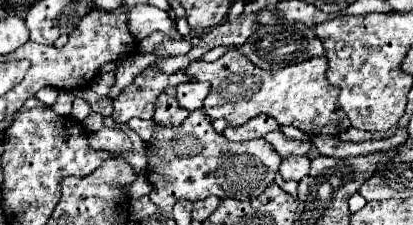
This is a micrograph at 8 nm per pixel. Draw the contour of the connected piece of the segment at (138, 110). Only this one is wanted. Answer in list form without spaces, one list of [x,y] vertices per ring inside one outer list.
[[[184,70],[176,74],[160,74],[158,76],[136,76],[132,86],[128,86],[116,100],[112,118],[116,124],[126,124],[130,118],[152,120],[154,116],[154,102],[164,92],[166,86],[178,86],[186,82]]]

